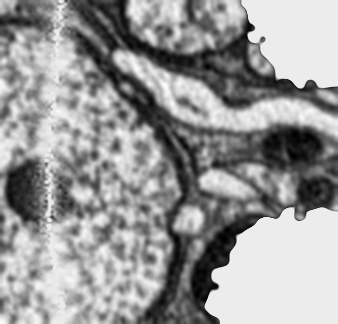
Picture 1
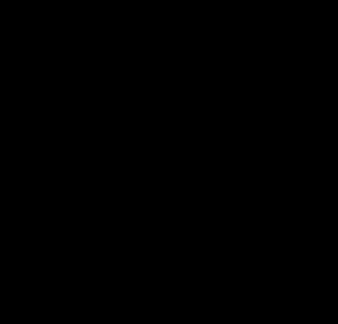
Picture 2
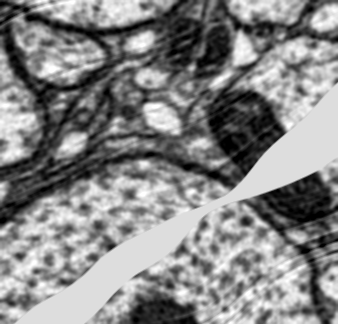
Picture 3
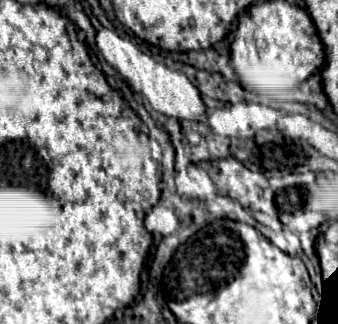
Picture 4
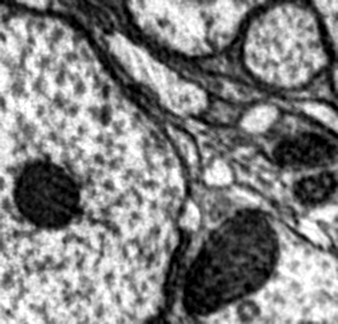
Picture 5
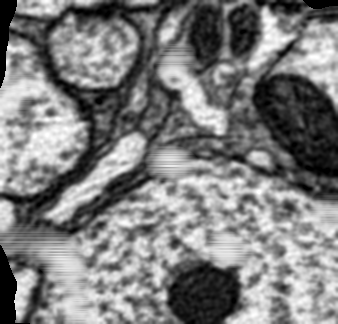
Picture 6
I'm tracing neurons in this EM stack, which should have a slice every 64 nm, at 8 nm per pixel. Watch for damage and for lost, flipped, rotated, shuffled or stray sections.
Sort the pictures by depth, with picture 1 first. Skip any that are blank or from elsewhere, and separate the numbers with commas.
1, 4, 5, 6, 3

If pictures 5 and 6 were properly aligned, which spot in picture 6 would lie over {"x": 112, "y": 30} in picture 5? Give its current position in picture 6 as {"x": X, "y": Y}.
{"x": 55, "y": 215}

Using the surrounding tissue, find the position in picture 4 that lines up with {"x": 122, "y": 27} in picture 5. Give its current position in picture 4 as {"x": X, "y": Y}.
{"x": 109, "y": 15}

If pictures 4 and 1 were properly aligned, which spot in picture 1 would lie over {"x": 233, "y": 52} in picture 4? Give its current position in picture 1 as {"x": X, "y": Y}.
{"x": 247, "y": 50}

